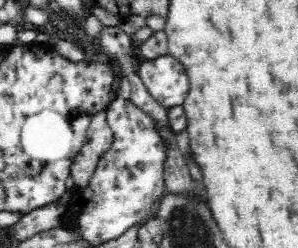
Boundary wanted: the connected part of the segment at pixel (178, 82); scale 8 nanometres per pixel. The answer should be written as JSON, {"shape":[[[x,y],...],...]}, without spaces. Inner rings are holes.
{"shape":[[[159,56],[139,66],[138,75],[149,94],[166,109],[184,103],[189,90],[188,74],[173,56]]]}

